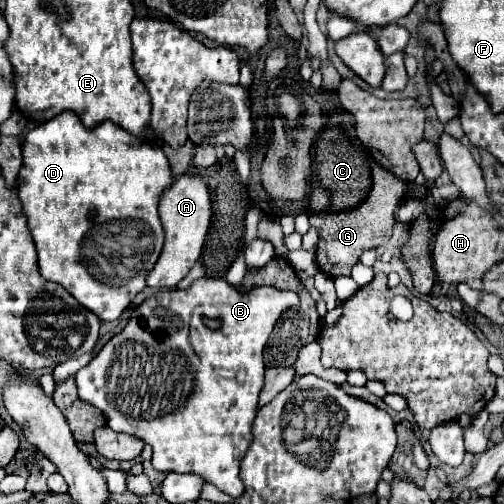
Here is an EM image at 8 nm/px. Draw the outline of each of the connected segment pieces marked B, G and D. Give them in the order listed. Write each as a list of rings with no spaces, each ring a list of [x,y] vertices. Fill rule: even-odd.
[[[204,277],[194,281],[188,289],[158,291],[138,305],[132,311],[128,325],[76,373],[80,399],[98,407],[106,415],[110,429],[136,435],[148,443],[154,449],[152,465],[156,471],[192,471],[232,497],[242,495],[240,459],[252,441],[250,429],[258,411],[258,395],[264,385],[266,369],[262,353],[280,313],[288,307],[296,307],[296,299],[292,299],[290,293],[274,287],[244,291],[228,285],[224,279]],[[204,317],[220,319],[220,329],[206,327]]]
[[[372,161],[372,179],[374,179],[374,185],[372,185],[372,193],[370,197],[358,207],[358,209],[350,209],[350,211],[344,211],[344,213],[312,213],[310,217],[310,225],[316,229],[320,227],[318,231],[318,249],[316,249],[316,261],[322,269],[322,273],[326,275],[332,275],[332,277],[340,277],[340,275],[350,275],[352,267],[358,263],[360,255],[366,251],[366,249],[374,249],[374,247],[380,247],[384,245],[390,237],[392,237],[392,227],[394,227],[394,209],[398,207],[398,201],[404,197],[404,181],[398,181],[392,173],[388,173],[386,169],[382,169],[378,163]]]
[[[62,111],[60,115],[56,115],[54,119],[38,125],[36,129],[32,129],[26,135],[26,143],[22,147],[22,155],[24,155],[24,163],[22,169],[18,173],[18,183],[20,183],[20,197],[30,221],[30,231],[36,243],[36,251],[38,251],[38,265],[40,265],[40,273],[44,279],[60,283],[64,289],[68,289],[86,309],[90,309],[92,313],[96,313],[102,321],[114,321],[122,315],[122,311],[130,305],[132,297],[136,293],[140,293],[146,287],[146,275],[148,271],[154,267],[160,251],[162,251],[162,243],[164,243],[164,231],[160,225],[160,217],[158,217],[158,201],[160,195],[172,185],[172,171],[170,171],[170,163],[160,147],[160,143],[156,143],[156,147],[152,147],[152,143],[146,137],[136,137],[130,135],[126,129],[116,127],[112,121],[104,121],[100,123],[96,129],[86,129],[82,125],[82,121],[72,113],[72,111]]]

